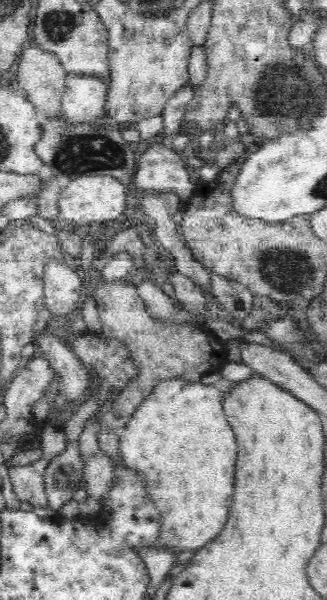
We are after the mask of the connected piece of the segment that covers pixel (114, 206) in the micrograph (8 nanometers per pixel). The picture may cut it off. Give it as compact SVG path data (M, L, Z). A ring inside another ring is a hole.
M83 175L69 182L60 193L57 207L58 219L71 221L75 227L85 227L93 222L117 222L124 217L123 211L127 209L127 196L129 187L111 176Z

